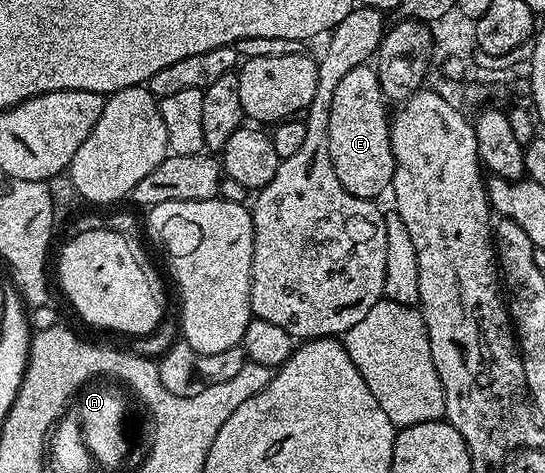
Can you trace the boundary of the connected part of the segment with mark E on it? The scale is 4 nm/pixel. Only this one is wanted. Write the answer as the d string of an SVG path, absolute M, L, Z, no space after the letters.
M370 64L353 67L337 83L337 91L333 91L333 103L329 107L329 159L341 187L358 197L379 199L391 188L391 175L395 170L395 156L391 151L391 132L389 130L389 113L386 113L383 92L379 86L378 72Z

